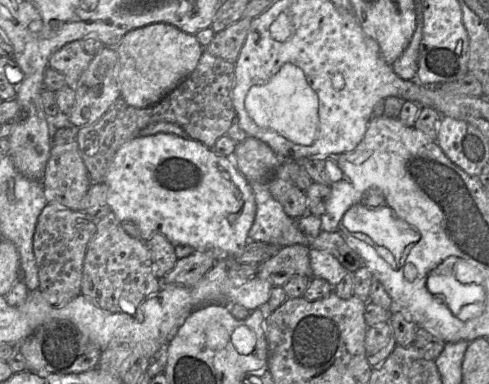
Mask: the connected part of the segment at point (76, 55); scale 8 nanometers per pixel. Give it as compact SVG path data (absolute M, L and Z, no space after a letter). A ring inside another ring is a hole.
M80 40L71 41L55 51L49 58L48 66L65 76L67 85L74 88L89 66L93 56L86 53Z

